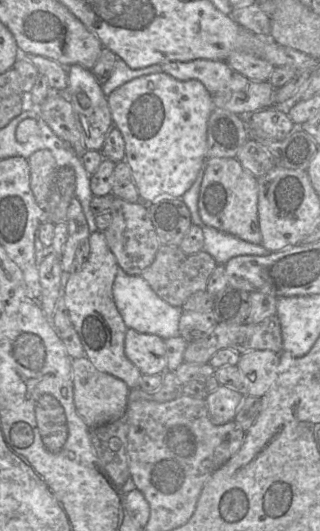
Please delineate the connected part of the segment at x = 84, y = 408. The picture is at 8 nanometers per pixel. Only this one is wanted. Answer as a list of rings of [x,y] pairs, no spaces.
[[[85,356],[72,361],[74,403],[77,413],[90,428],[122,418],[127,411],[130,388],[121,379],[101,372]]]

